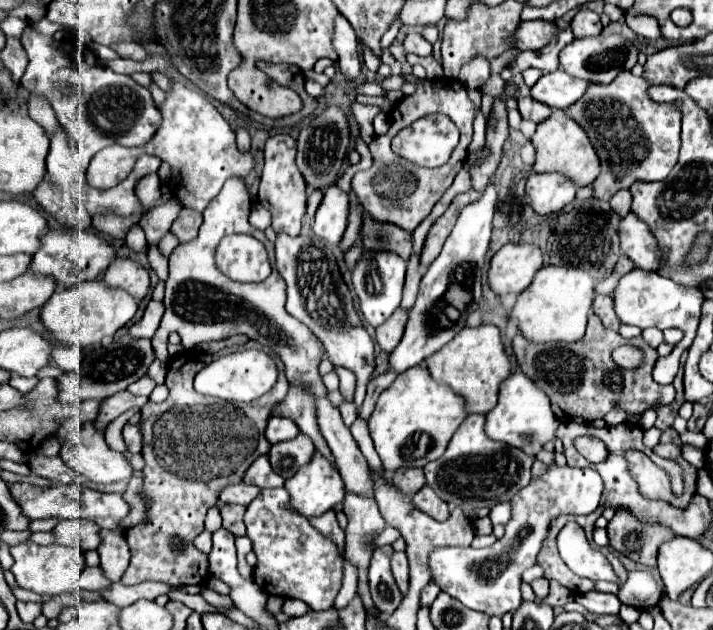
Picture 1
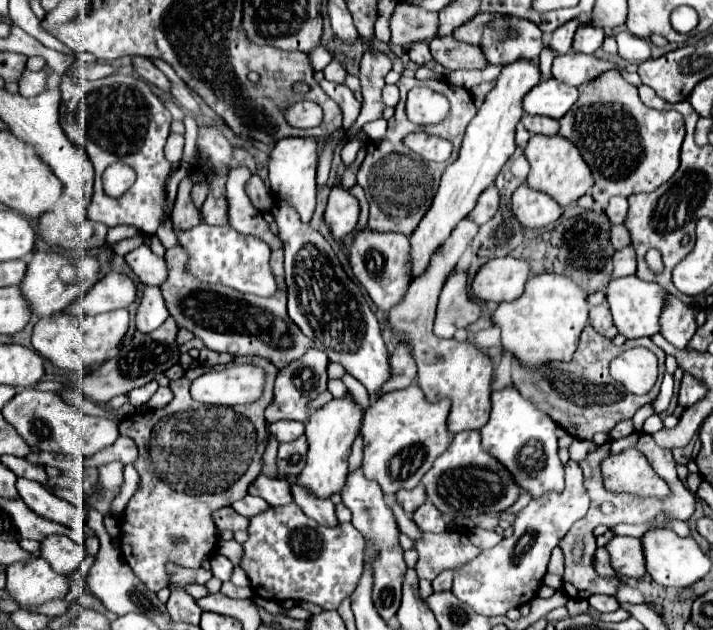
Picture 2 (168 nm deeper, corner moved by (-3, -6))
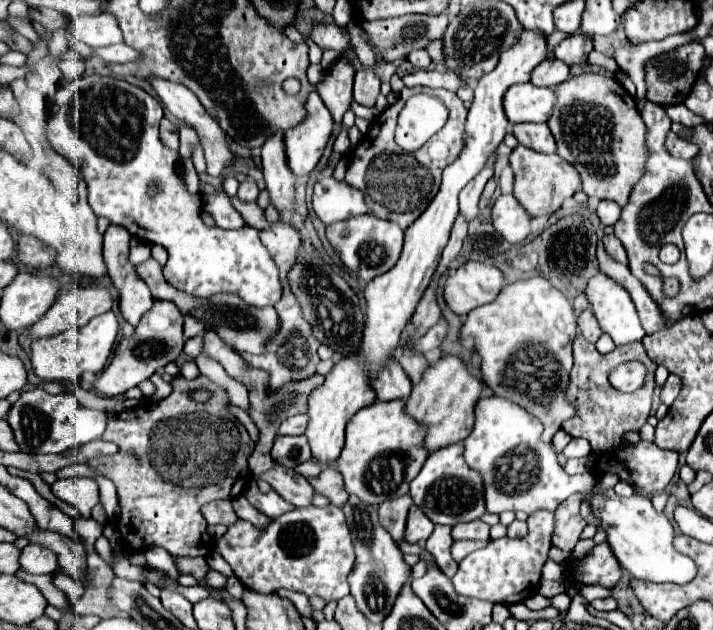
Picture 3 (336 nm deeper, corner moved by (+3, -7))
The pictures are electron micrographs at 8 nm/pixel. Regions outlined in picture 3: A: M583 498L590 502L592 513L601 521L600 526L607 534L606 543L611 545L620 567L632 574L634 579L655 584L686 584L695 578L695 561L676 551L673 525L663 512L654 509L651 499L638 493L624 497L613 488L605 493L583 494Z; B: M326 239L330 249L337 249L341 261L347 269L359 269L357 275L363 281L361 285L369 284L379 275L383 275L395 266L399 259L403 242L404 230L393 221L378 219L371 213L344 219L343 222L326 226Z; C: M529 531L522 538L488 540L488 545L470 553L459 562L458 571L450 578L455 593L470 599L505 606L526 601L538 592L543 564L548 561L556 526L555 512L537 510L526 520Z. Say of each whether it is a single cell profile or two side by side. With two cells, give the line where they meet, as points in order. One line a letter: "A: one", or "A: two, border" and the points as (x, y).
A: one
B: one
C: one

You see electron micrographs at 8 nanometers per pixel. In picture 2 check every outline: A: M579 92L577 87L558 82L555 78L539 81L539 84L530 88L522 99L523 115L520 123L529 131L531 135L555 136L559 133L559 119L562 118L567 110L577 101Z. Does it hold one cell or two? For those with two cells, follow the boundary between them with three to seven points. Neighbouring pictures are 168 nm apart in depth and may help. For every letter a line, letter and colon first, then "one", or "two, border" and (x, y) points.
A: two, border (524, 113), (552, 117), (557, 121)

